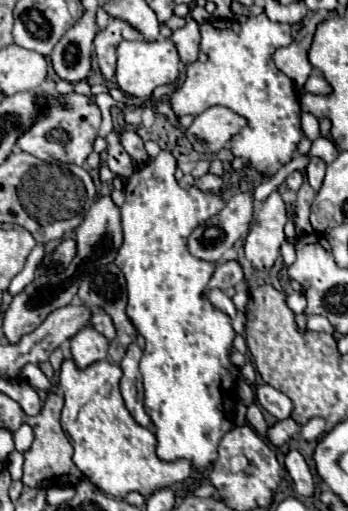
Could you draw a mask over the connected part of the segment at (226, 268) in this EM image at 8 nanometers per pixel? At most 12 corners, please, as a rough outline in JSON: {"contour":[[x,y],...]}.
{"contour":[[238,261],[220,263],[208,289],[240,285],[244,275]]}

